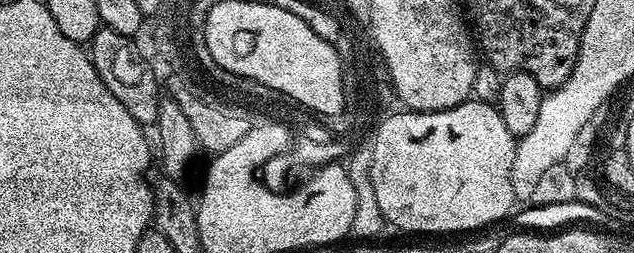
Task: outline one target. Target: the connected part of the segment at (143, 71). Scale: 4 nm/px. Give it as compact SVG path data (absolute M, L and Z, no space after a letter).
M101 26L90 42L90 55L94 70L98 70L106 90L110 90L110 94L114 94L114 98L118 98L118 102L130 110L141 126L155 125L162 99L162 84L147 65L146 59L138 54L133 37L123 36L118 34L118 30Z

